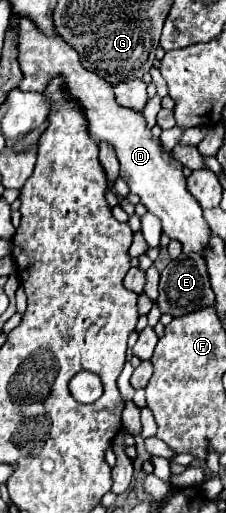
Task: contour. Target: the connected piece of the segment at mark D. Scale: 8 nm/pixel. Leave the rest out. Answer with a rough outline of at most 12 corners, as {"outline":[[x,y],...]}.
{"outline":[[20,17],[18,89],[62,75],[90,135],[114,147],[130,193],[184,253],[210,227],[182,165],[84,69],[64,39]]}

